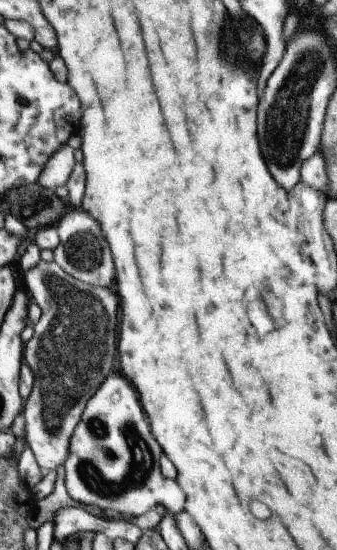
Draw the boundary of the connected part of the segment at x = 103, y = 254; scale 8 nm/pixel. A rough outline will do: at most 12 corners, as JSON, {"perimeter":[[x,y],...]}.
{"perimeter":[[71,207],[56,224],[53,260],[74,279],[112,287],[100,225]]}

